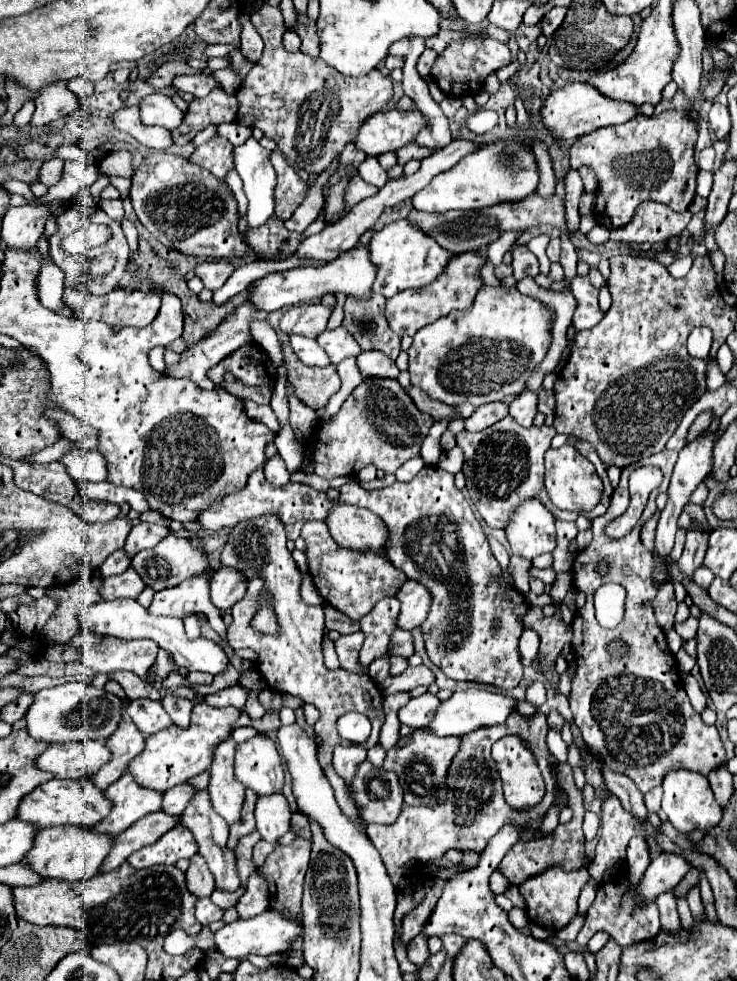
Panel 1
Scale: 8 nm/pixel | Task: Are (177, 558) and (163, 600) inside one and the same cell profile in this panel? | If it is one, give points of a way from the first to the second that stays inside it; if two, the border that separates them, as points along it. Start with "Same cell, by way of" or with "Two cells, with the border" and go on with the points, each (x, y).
Two cells, with the border (155, 592), (162, 591), (162, 589), (175, 587), (176, 585), (182, 584), (182, 581), (189, 580), (190, 577), (199, 576), (199, 574), (208, 566)

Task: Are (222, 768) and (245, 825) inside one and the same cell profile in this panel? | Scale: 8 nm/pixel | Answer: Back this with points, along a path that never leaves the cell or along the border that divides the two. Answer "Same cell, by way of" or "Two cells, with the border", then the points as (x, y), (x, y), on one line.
Two cells, with the border (229, 826), (232, 826), (234, 823), (236, 823), (236, 821), (240, 820), (241, 810), (245, 801), (245, 788)

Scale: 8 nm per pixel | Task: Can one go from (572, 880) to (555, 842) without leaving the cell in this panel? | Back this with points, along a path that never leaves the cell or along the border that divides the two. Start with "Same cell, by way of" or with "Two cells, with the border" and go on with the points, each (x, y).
Two cells, with the border (519, 886), (526, 879), (538, 875), (538, 873), (543, 873), (548, 867), (557, 864), (562, 865), (567, 870), (585, 866)

